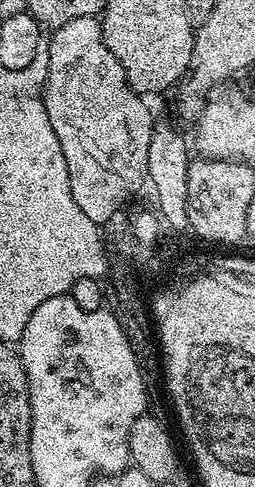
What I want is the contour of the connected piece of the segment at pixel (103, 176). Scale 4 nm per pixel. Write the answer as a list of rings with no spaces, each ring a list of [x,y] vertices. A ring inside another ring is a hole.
[[[86,16],[85,18],[73,18],[70,22],[65,22],[64,26],[61,26],[52,31],[51,40],[48,39],[47,49],[49,50],[49,70],[46,76],[46,86],[43,89],[43,105],[45,106],[46,113],[49,117],[49,124],[53,127],[53,132],[57,136],[58,142],[61,143],[61,150],[63,156],[65,156],[66,169],[69,171],[69,186],[73,193],[73,200],[77,206],[81,207],[85,216],[89,218],[94,224],[100,226],[106,225],[112,221],[112,216],[115,208],[131,194],[135,192],[143,178],[145,178],[145,164],[147,163],[147,157],[149,153],[149,142],[151,142],[151,136],[155,127],[155,119],[151,114],[150,108],[143,102],[144,97],[132,90],[129,86],[128,79],[125,78],[124,67],[121,66],[121,62],[118,62],[114,57],[113,52],[105,45],[103,36],[102,23],[98,17]]]

